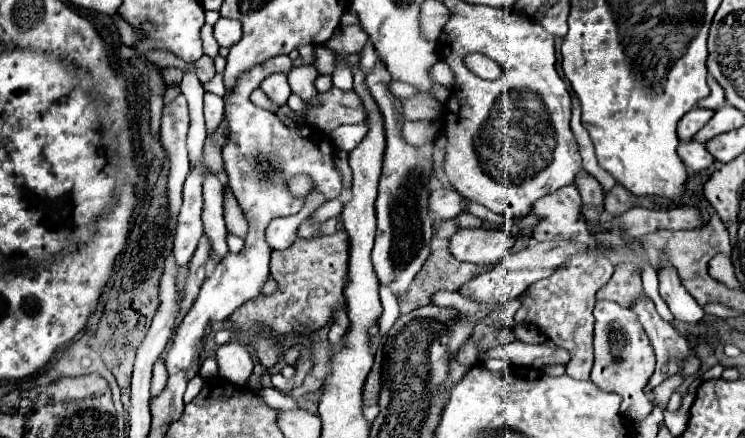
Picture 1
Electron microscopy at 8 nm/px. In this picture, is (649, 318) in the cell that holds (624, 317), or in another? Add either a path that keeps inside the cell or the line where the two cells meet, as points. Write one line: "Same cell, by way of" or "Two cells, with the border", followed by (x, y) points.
Two cells, with the border (630, 307), (638, 315), (640, 324), (646, 331), (655, 352), (656, 369), (645, 389), (645, 393), (648, 394)

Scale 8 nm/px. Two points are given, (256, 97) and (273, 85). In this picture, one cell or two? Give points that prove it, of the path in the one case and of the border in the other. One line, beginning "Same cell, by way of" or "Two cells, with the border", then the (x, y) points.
Two cells, with the border (260, 88), (265, 92), (266, 96), (268, 96), (268, 98), (270, 98), (270, 100), (272, 100), (274, 104), (276, 104), (276, 106), (280, 107)

